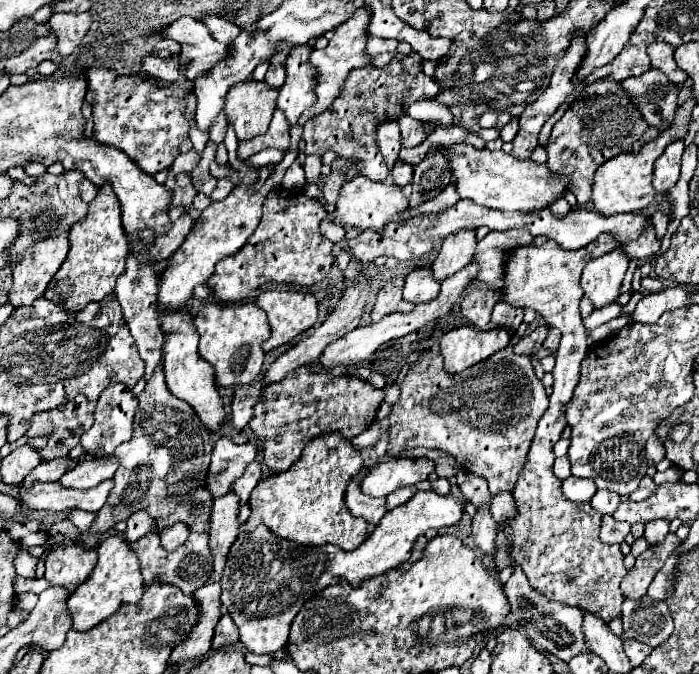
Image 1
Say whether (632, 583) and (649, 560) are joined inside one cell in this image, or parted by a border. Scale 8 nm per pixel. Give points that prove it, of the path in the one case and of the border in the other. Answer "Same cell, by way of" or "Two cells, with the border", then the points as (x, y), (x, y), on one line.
Same cell, by way of (642, 571)

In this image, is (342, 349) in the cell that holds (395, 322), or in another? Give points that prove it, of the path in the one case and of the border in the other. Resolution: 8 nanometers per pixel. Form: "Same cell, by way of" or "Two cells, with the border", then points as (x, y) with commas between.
Same cell, by way of (367, 339)

